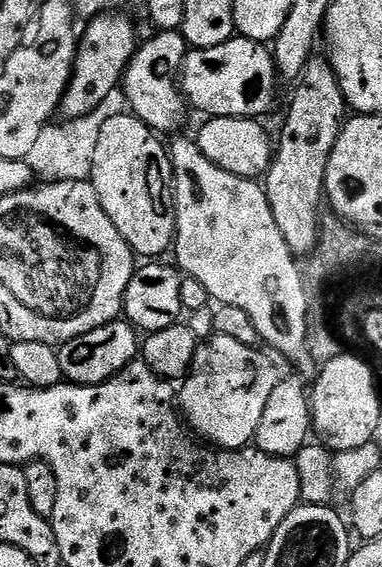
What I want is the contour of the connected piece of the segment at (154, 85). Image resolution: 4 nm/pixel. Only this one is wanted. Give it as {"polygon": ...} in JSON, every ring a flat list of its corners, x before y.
{"polygon":[[159,31,150,41,142,41,133,52,131,63,125,69,123,93,133,116,138,117,148,129,158,135,176,134,185,121,187,102,178,78,181,64,185,62,185,38,177,31]]}

